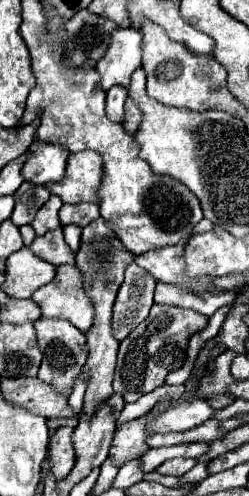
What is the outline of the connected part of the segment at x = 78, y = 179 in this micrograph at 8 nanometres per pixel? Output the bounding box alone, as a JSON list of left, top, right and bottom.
[48,150,102,202]

